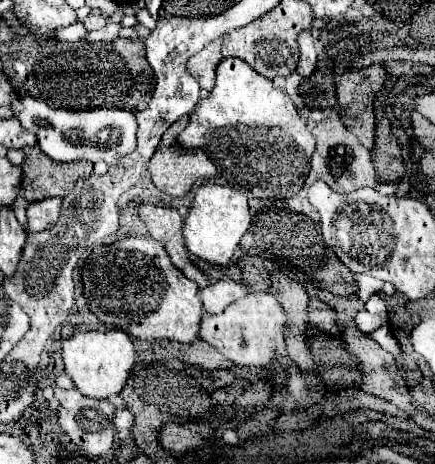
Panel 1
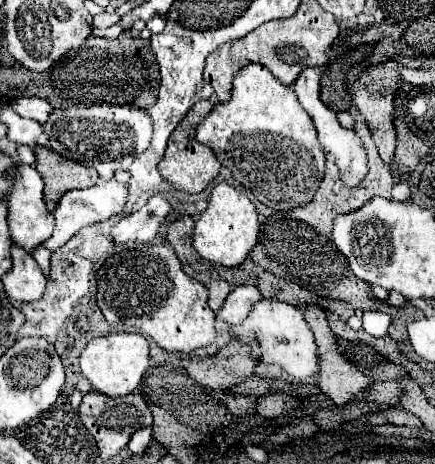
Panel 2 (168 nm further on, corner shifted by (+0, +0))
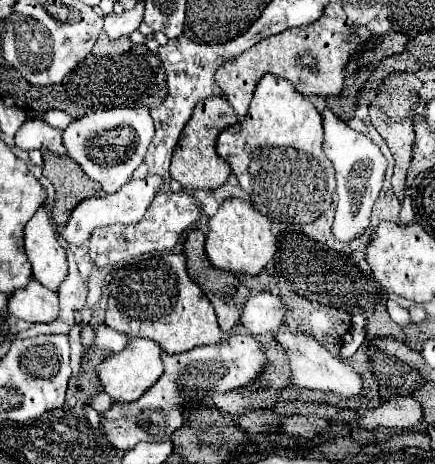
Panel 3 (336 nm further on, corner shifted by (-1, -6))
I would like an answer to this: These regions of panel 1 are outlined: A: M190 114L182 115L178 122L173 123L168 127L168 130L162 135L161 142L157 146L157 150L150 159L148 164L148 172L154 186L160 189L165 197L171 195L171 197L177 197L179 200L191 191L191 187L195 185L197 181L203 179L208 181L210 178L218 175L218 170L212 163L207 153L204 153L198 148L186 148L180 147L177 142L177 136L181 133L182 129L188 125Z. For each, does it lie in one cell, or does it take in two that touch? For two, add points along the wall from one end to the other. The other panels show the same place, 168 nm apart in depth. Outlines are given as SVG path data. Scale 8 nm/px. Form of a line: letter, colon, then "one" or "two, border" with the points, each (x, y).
A: one

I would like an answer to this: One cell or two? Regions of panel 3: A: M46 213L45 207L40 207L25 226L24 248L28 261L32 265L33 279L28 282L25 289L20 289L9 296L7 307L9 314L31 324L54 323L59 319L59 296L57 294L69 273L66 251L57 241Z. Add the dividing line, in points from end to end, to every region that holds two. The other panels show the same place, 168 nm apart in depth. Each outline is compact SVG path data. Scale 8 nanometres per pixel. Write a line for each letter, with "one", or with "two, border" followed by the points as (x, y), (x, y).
A: two, border (33, 278), (45, 286), (56, 294)

